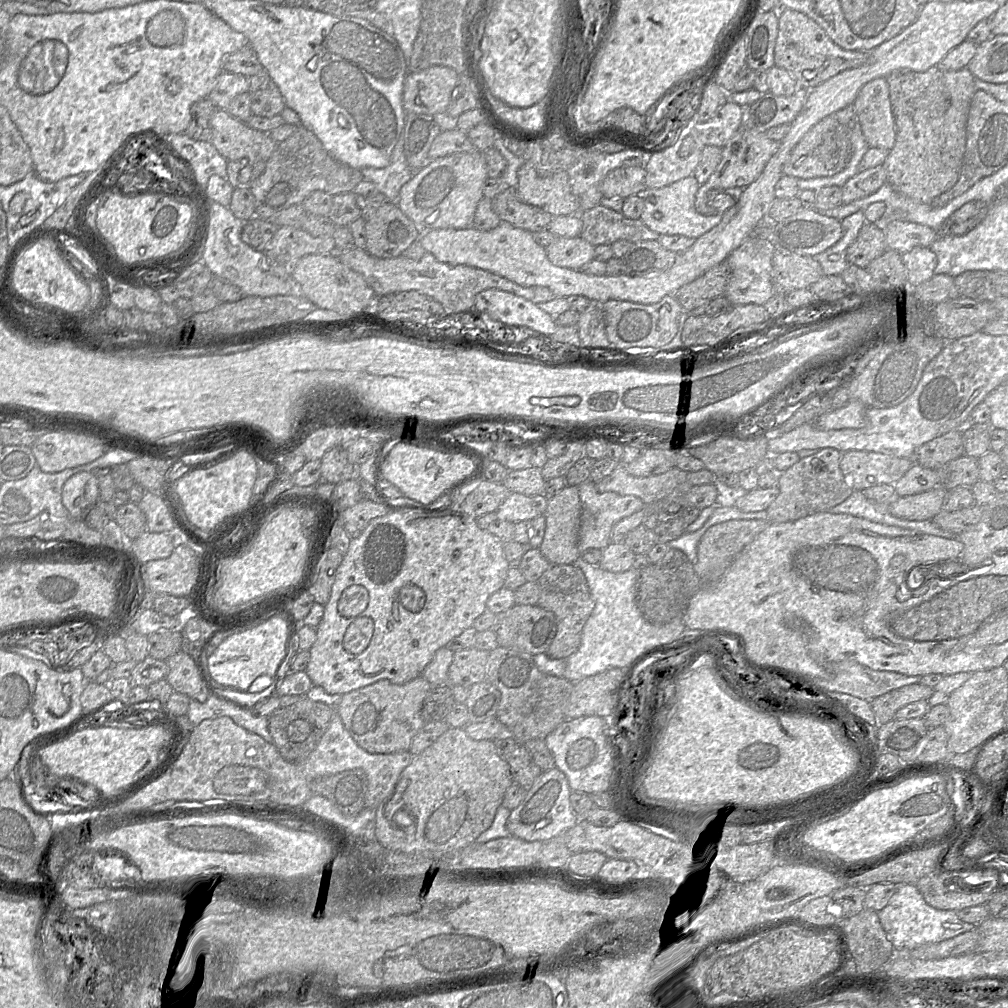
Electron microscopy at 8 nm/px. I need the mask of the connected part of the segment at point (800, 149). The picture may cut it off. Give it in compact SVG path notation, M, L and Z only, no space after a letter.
M832 115L819 121L802 137L785 162L782 172L783 175L798 179L833 176L846 168L851 156L850 127L839 123Z

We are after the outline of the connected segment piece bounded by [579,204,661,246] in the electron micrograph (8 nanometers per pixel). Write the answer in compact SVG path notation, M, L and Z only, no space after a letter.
M601 204L580 212L583 227L580 236L593 246L612 245L618 240L631 243L658 240L661 235L650 230L640 219L630 219L622 212Z

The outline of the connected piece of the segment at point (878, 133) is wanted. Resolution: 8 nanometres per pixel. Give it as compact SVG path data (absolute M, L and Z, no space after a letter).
M879 77L866 83L853 105L868 145L891 150L896 141L896 125L886 78Z

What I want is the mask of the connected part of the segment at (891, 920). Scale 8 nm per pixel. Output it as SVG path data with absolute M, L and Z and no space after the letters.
M902 884L897 886L897 890L890 898L888 904L882 910L877 912L880 923L888 940L894 946L895 951L912 950L921 945L937 943L974 929L975 926L973 924L964 922L957 916L957 911L940 910L930 906L915 884Z

